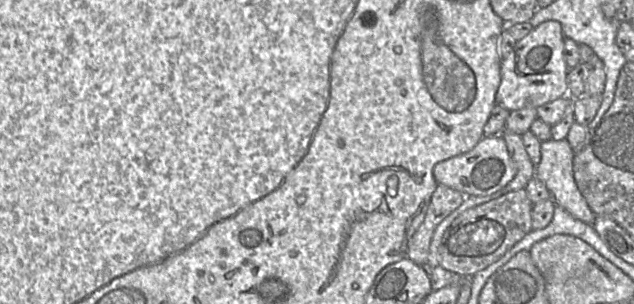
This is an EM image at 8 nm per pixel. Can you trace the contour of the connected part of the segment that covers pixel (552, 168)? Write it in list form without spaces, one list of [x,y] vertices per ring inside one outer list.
[[[549,139],[541,144],[541,160],[536,167],[538,177],[550,191],[556,205],[575,218],[593,223],[597,216],[579,191],[573,174],[575,152],[567,139]]]

